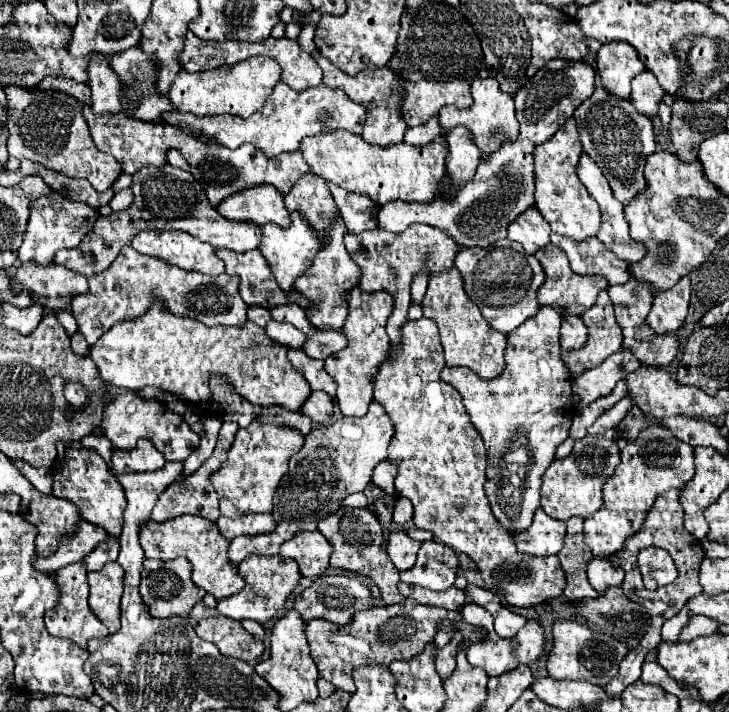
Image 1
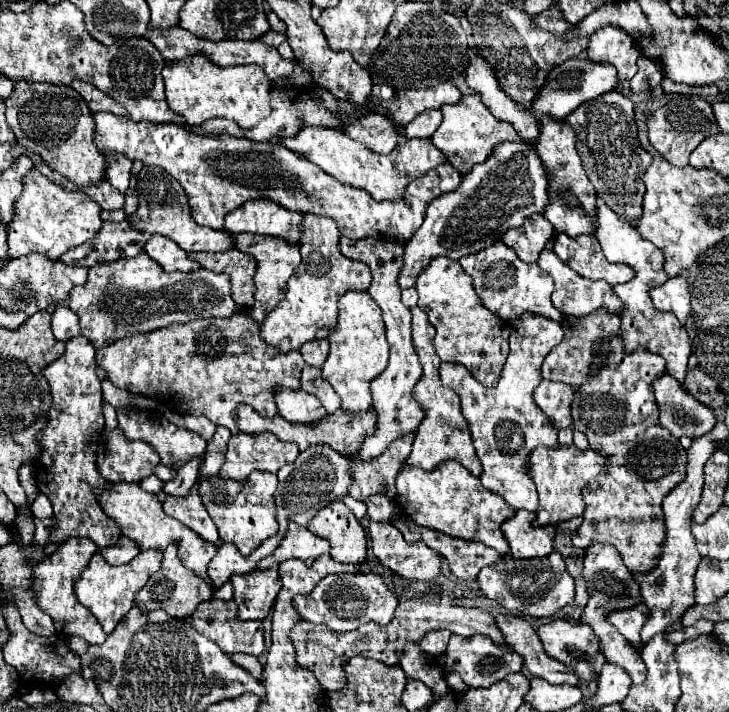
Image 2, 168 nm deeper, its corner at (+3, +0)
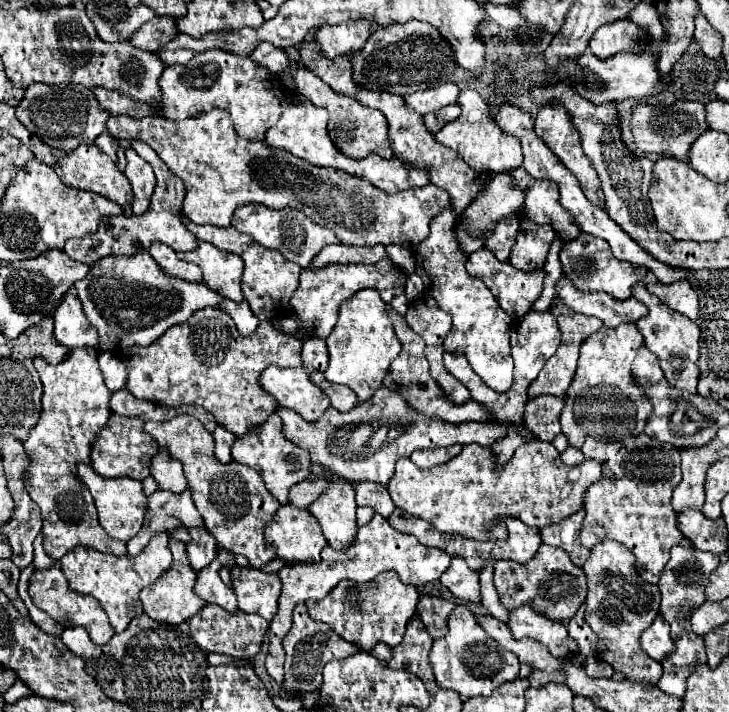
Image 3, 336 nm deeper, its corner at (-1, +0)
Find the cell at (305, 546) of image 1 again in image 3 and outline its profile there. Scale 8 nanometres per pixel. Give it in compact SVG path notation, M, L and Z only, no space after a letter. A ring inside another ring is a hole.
M289 504L277 510L275 522L271 522L271 526L267 526L265 530L265 538L267 538L267 544L275 550L275 556L285 560L287 566L303 564L303 562L309 562L309 564L319 562L319 554L327 546L327 538L319 530L319 524L315 522L315 518L307 510L295 510Z

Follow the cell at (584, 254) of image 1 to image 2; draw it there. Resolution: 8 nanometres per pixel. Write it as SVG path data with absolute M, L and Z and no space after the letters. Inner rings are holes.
M557 234L553 252L579 276L589 280L605 280L611 286L629 282L635 278L635 270L627 264L611 264L601 252L601 246L593 234L583 234L579 238L569 238L567 234Z

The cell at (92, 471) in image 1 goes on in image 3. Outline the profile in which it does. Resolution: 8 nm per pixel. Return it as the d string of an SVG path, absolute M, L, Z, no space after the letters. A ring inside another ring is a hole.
M91 346L69 350L67 358L55 366L43 362L43 358L35 358L35 368L43 382L43 408L37 426L23 442L23 448L31 456L27 484L31 484L31 498L41 508L43 548L53 560L61 560L77 546L125 556L125 542L113 540L103 530L97 520L95 502L87 486L77 478L79 464L91 466L93 442L111 416L111 392L97 366L97 350Z

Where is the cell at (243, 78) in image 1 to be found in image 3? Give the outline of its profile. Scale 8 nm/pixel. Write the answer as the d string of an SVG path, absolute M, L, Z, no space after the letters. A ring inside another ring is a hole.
M207 50L191 58L189 64L175 64L163 70L159 78L163 90L163 116L169 120L185 120L205 114L213 108L227 110L235 130L247 140L263 140L265 132L281 116L281 80L269 74L267 68L255 64L251 58L241 58L225 50Z

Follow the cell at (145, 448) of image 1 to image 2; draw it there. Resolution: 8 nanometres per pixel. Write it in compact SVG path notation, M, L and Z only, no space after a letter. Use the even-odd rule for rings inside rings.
M119 428L99 438L97 468L107 482L141 482L157 464L159 454L147 442L129 440Z

